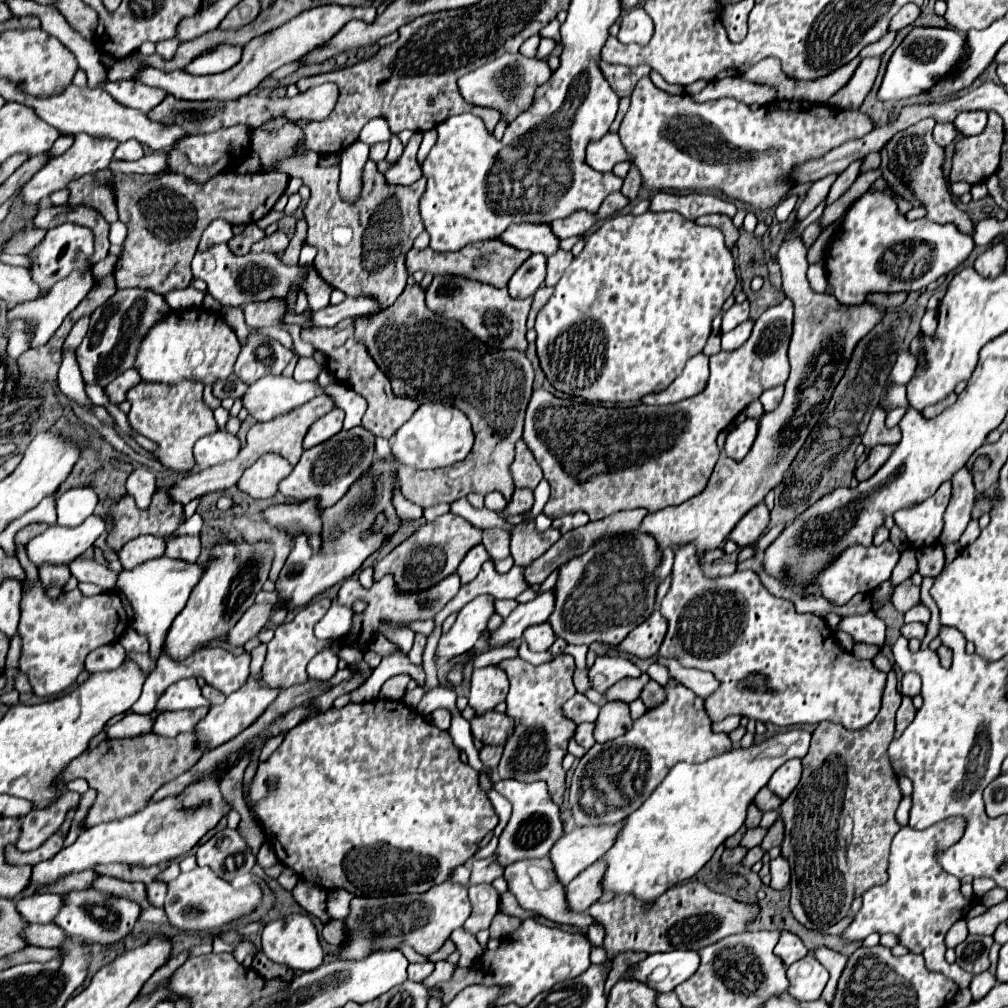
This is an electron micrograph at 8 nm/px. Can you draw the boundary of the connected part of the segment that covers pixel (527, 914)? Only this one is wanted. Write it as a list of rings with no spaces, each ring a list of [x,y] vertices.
[[[510,891],[500,896],[499,910],[507,915],[516,916],[522,920],[539,916],[537,912],[527,911],[521,908],[515,896]]]

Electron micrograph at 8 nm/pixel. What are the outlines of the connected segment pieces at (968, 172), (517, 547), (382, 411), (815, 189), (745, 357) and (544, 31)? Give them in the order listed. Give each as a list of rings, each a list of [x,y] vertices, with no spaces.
[[[989,112],[987,128],[979,136],[961,138],[955,144],[949,182],[979,184],[995,174],[999,168],[1003,138],[1005,130],[1001,124],[1001,116]]]
[[[525,518],[511,530],[511,556],[515,564],[523,568],[529,566],[533,560],[545,554],[559,540],[559,536],[561,534],[555,528],[539,532],[533,524],[533,518]]]
[[[353,318],[341,320],[335,328],[301,330],[301,338],[305,342],[311,342],[319,352],[323,352],[327,356],[327,368],[335,374],[339,384],[355,390],[359,396],[363,396],[367,400],[367,412],[363,416],[361,426],[365,430],[369,430],[371,434],[383,436],[389,440],[397,432],[397,428],[401,428],[401,424],[405,424],[419,408],[417,400],[397,398],[391,390],[389,378],[383,372],[379,372],[379,368],[375,370],[375,360],[369,356],[365,344],[355,340],[355,320]]]
[[[829,174],[829,176],[825,176],[825,178],[821,178],[821,180],[817,180],[813,186],[811,186],[811,190],[807,192],[807,198],[803,200],[803,204],[799,206],[799,210],[797,210],[797,216],[799,218],[805,218],[819,202],[823,202],[825,200],[825,196],[829,194],[829,188],[831,188],[831,184],[835,182],[835,178],[837,178],[839,174]]]
[[[783,300],[759,316],[749,340],[741,348],[711,356],[711,378],[701,394],[669,406],[639,404],[631,408],[607,408],[587,402],[575,404],[571,400],[555,398],[547,390],[533,390],[525,416],[523,440],[541,466],[543,478],[551,486],[551,496],[543,512],[551,518],[559,518],[567,512],[583,510],[591,520],[601,520],[621,510],[645,508],[647,512],[657,512],[667,506],[679,506],[685,500],[701,494],[719,460],[719,446],[715,442],[717,434],[727,428],[729,422],[751,400],[757,400],[761,392],[785,384],[789,376],[787,346],[791,330],[793,304]]]
[[[553,20],[539,30],[539,36],[541,38],[551,38],[551,40],[555,40],[555,44],[559,44],[561,42],[560,26],[561,24],[557,20]]]

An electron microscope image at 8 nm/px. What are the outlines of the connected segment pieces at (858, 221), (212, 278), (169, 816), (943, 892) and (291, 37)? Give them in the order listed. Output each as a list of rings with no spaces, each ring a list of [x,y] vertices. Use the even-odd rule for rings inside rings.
[[[875,188],[867,190],[863,196],[859,196],[853,206],[849,206],[841,226],[837,228],[827,252],[825,252],[825,270],[827,270],[827,294],[835,296],[839,304],[843,306],[859,306],[867,302],[867,296],[873,292],[893,294],[893,292],[919,292],[929,282],[937,280],[943,274],[949,274],[953,268],[963,264],[971,250],[975,248],[973,238],[967,234],[961,234],[953,224],[933,224],[929,220],[907,220],[897,210],[897,200],[887,194],[879,192]],[[903,248],[909,248],[907,254],[903,254]]]
[[[227,243],[217,244],[205,252],[197,252],[193,262],[193,278],[201,278],[207,284],[207,292],[219,300],[223,306],[243,306],[249,302],[267,302],[271,298],[285,300],[289,306],[289,292],[305,292],[309,310],[317,310],[329,304],[329,288],[317,274],[313,266],[287,266],[277,254],[245,254],[231,256]]]
[[[205,774],[205,778],[199,778],[197,782],[189,784],[177,796],[167,796],[161,802],[147,804],[143,810],[135,812],[133,816],[111,820],[111,822],[97,824],[93,828],[83,830],[79,838],[75,840],[75,844],[71,844],[69,848],[63,848],[55,858],[41,862],[33,868],[31,882],[23,890],[23,894],[31,896],[35,888],[39,888],[41,884],[57,882],[65,874],[81,872],[97,864],[125,862],[125,864],[151,866],[151,864],[175,860],[187,854],[209,830],[213,830],[219,824],[219,820],[229,814],[229,810],[231,810],[231,804],[223,802],[217,776]]]
[[[949,818],[924,830],[901,828],[891,842],[889,856],[889,880],[883,886],[873,886],[863,894],[863,906],[851,916],[851,924],[841,932],[847,942],[863,942],[869,934],[895,934],[897,942],[913,954],[921,954],[925,964],[933,972],[941,972],[951,978],[959,989],[968,988],[972,974],[947,964],[945,960],[945,934],[949,928],[963,920],[975,904],[959,890],[959,878],[949,876],[937,862],[945,848],[961,840],[965,832],[965,818]]]
[[[321,6],[321,8],[311,8],[309,12],[301,12],[281,28],[259,36],[257,40],[251,40],[243,48],[243,58],[237,66],[233,66],[229,72],[223,74],[213,74],[213,76],[193,76],[185,70],[175,70],[175,72],[165,72],[157,68],[145,68],[137,80],[165,90],[177,100],[219,100],[219,102],[229,102],[229,100],[239,100],[241,96],[253,92],[271,72],[277,68],[297,62],[305,54],[309,54],[313,48],[327,44],[349,20],[363,20],[363,22],[373,22],[377,16],[375,8],[341,8],[341,6]]]

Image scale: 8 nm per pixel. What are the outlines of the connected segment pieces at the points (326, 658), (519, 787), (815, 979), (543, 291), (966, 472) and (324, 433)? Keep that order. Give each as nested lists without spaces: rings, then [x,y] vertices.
[[[331,648],[321,650],[307,666],[307,676],[315,678],[315,680],[329,680],[329,676],[333,676],[337,672],[337,654]]]
[[[499,780],[499,782],[495,782],[495,790],[499,794],[503,794],[513,806],[511,820],[499,838],[497,860],[501,860],[503,866],[509,866],[515,860],[547,856],[549,850],[553,848],[553,844],[557,842],[557,838],[563,834],[563,824],[559,818],[559,808],[553,804],[553,800],[549,800],[549,792],[547,792],[545,784],[541,784],[541,782],[525,784],[525,782],[517,782],[517,780]]]
[[[807,954],[797,964],[787,968],[789,988],[787,992],[797,1000],[817,1000],[829,980],[829,972],[811,956]]]
[[[541,286],[541,288],[535,292],[533,304],[531,304],[531,312],[529,312],[529,320],[527,320],[527,330],[529,330],[529,332],[533,330],[533,322],[535,322],[535,316],[537,316],[537,312],[539,312],[539,308],[549,300],[551,292],[553,292],[553,288],[547,288],[547,286]]]
[[[967,466],[959,468],[953,478],[953,494],[949,500],[949,508],[945,512],[945,528],[941,532],[941,544],[945,542],[957,542],[963,530],[967,528],[971,520],[971,508],[975,500],[975,488],[973,488],[973,474]]]
[[[333,408],[331,412],[327,412],[325,416],[321,416],[307,432],[305,436],[305,442],[303,442],[303,448],[313,448],[325,440],[329,440],[331,436],[335,436],[337,432],[341,432],[341,426],[343,426],[343,410],[339,408]]]

